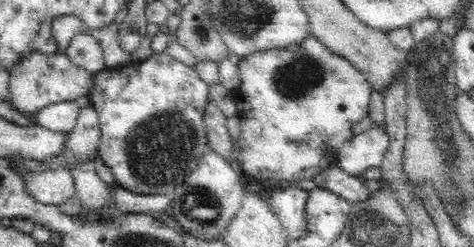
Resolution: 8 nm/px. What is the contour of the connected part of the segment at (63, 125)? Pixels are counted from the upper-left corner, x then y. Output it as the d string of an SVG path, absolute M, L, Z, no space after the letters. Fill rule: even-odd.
M74 101L58 102L32 115L33 121L52 132L69 133L76 126L80 106Z

